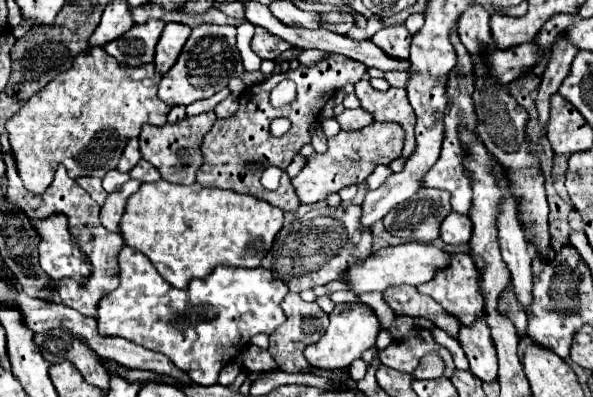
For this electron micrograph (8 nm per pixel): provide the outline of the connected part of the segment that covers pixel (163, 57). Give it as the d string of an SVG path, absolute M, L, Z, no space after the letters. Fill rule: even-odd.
M166 23L154 55L156 73L166 73L168 67L172 67L172 63L176 61L176 55L180 53L180 47L184 45L184 39L188 39L188 33L190 33L188 25Z

